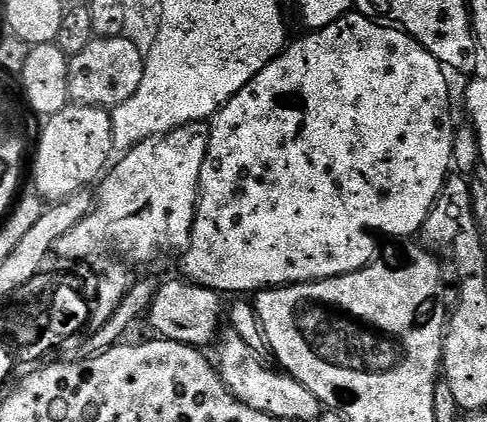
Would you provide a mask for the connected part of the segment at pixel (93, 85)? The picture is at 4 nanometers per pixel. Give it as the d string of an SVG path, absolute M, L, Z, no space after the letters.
M92 38L82 52L70 58L68 64L68 96L81 106L114 108L125 104L137 88L141 88L145 54L131 40L121 38Z

